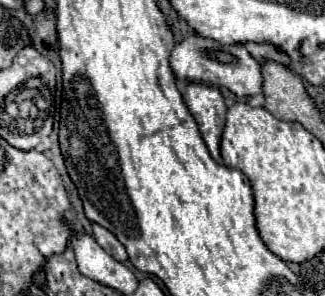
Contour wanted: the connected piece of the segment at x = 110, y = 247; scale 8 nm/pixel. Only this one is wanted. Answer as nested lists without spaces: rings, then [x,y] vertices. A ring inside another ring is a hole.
[[[92,222],[92,232],[94,232],[96,242],[98,242],[110,256],[114,256],[114,258],[120,260],[120,262],[124,262],[124,260],[128,258],[124,246],[116,240],[116,236],[114,236],[112,232],[108,232],[106,228],[102,228],[102,226],[96,224],[96,222]]]

